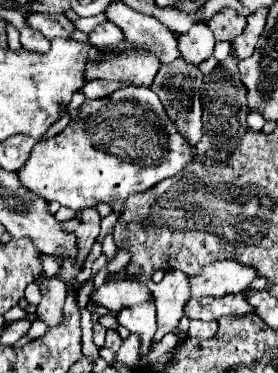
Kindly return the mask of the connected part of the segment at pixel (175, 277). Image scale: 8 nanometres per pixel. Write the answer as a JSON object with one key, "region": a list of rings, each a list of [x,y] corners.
{"region":[[[170,270],[170,272],[166,272],[166,276],[160,284],[156,284],[151,278],[140,274],[127,276],[120,273],[119,275],[109,275],[108,278],[112,281],[134,280],[147,286],[152,292],[154,304],[158,310],[158,328],[156,328],[156,334],[154,334],[150,346],[160,342],[168,332],[172,332],[176,328],[176,324],[180,322],[180,318],[184,316],[184,304],[190,298],[188,276],[184,272]]]}

